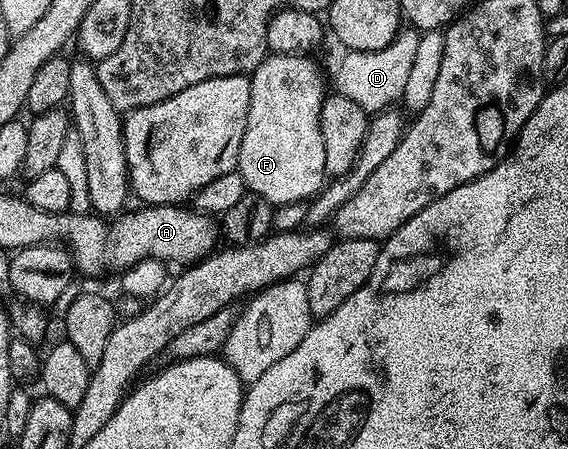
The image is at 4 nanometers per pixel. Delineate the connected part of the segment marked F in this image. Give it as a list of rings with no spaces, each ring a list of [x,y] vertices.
[[[266,54],[249,80],[251,85],[251,109],[247,113],[247,129],[239,145],[239,157],[235,170],[240,173],[246,188],[252,194],[263,197],[274,208],[288,203],[305,203],[312,200],[327,183],[325,158],[323,157],[323,133],[319,129],[321,103],[327,94],[325,83],[317,63],[308,54]]]

